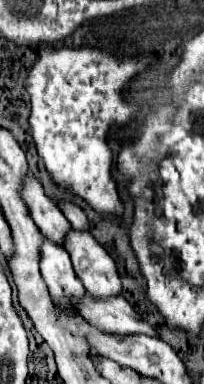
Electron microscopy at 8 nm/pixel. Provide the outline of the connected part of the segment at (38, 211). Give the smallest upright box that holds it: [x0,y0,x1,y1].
[22,173,72,247]

